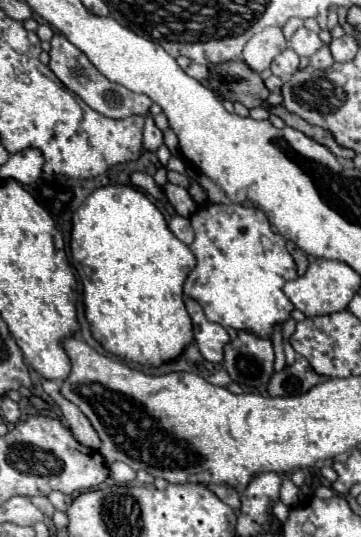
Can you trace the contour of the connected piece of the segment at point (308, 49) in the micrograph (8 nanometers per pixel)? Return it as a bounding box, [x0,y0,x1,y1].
[290,26,322,56]

